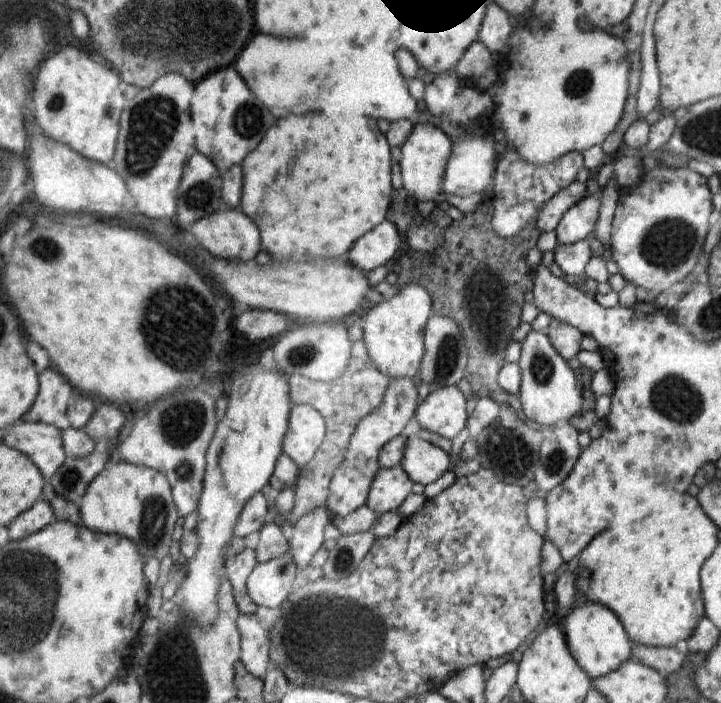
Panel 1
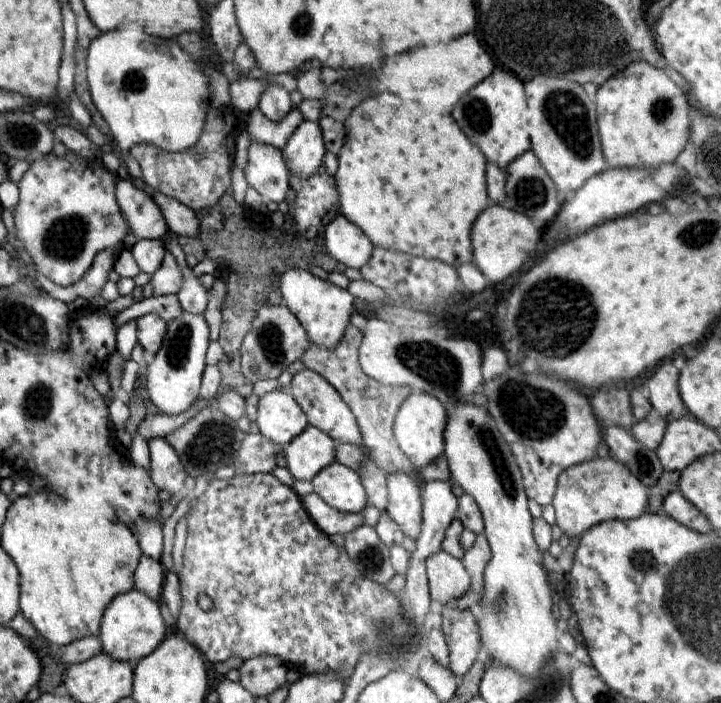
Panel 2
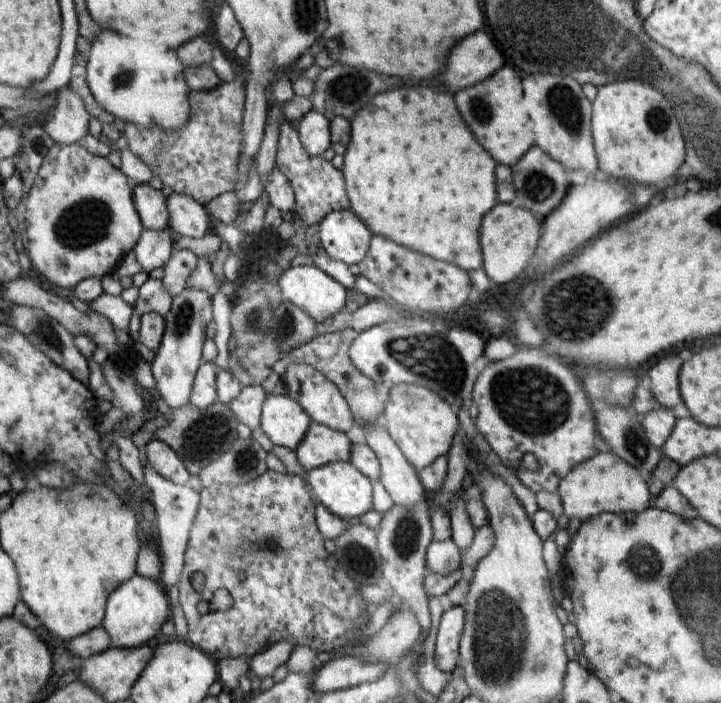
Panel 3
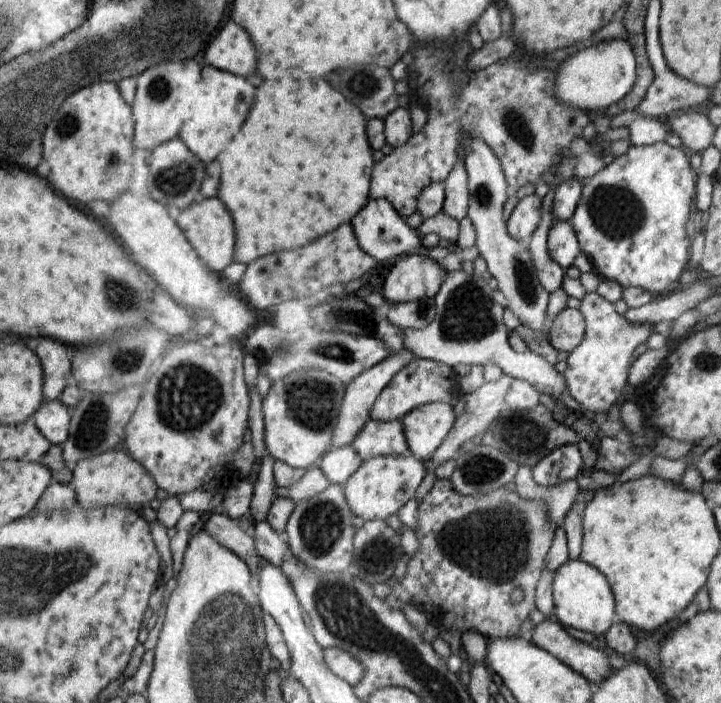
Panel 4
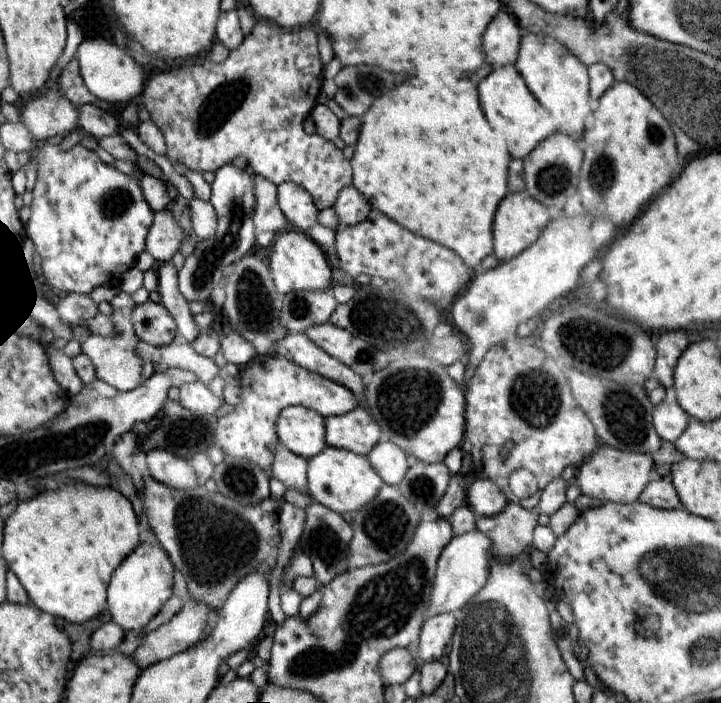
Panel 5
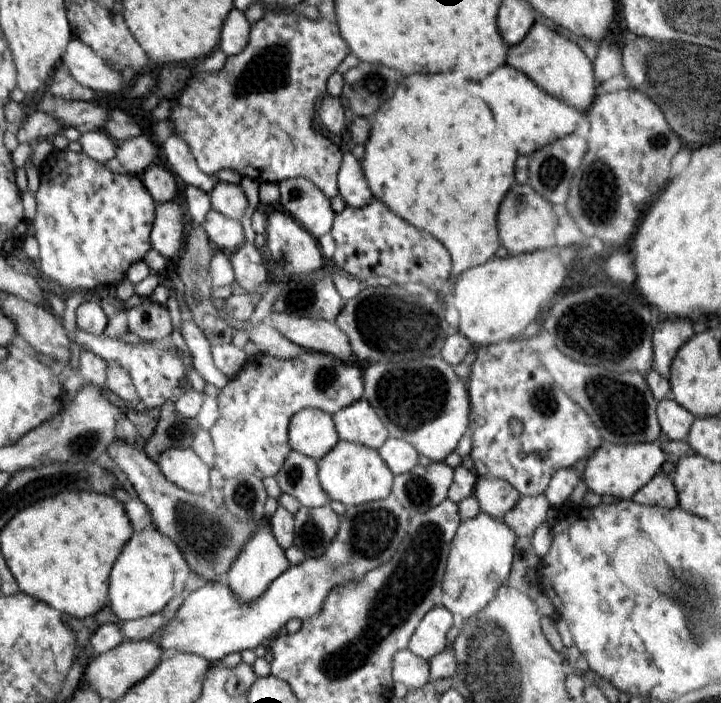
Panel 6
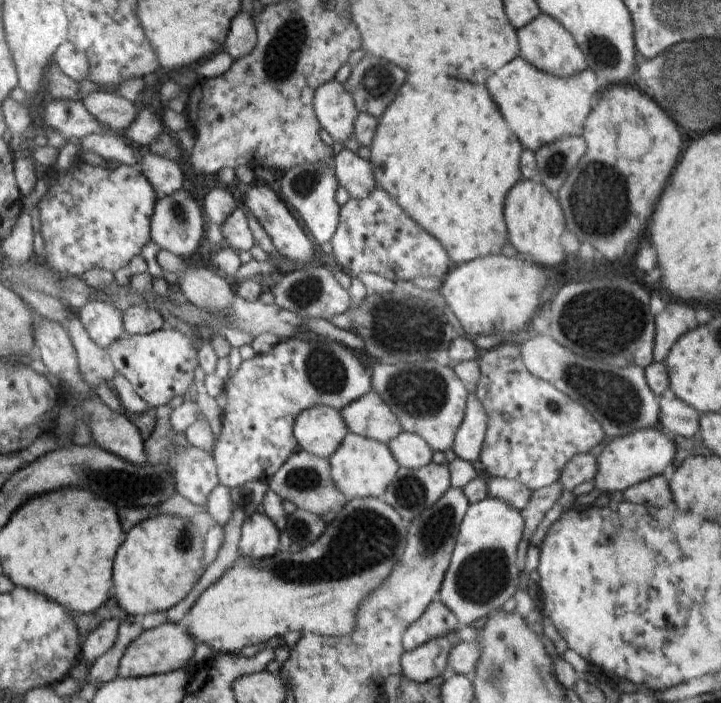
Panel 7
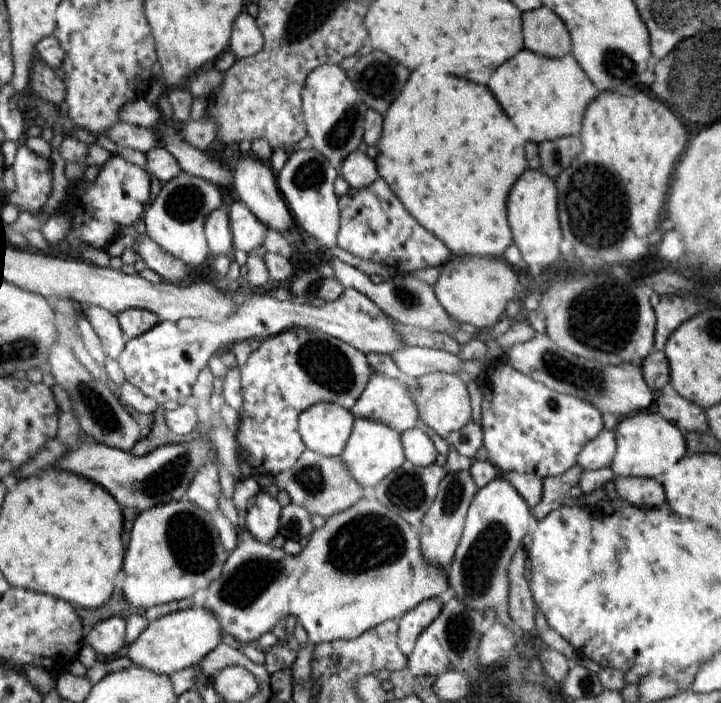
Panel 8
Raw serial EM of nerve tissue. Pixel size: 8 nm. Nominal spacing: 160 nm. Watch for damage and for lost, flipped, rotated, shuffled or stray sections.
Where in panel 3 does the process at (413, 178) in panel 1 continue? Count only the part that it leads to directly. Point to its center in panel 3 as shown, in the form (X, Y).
(315, 134)

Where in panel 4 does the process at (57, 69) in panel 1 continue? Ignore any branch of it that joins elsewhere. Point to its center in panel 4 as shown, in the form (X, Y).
(87, 145)

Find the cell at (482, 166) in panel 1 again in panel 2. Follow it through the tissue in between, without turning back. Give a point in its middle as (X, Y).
(266, 170)

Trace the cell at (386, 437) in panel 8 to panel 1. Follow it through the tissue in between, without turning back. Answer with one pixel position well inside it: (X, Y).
(388, 488)

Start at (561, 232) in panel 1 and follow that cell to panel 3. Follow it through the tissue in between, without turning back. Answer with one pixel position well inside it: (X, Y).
(153, 205)

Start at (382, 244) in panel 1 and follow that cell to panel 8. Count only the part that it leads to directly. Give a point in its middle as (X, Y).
(359, 171)

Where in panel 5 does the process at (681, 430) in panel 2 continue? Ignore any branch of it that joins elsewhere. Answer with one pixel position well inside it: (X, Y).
(703, 441)

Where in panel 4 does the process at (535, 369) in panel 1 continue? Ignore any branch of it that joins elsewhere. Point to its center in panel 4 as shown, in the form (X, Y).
(508, 261)

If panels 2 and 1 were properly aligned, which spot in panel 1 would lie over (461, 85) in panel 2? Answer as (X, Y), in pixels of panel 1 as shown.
(259, 85)

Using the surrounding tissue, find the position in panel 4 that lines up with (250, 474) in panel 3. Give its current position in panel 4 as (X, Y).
(470, 474)

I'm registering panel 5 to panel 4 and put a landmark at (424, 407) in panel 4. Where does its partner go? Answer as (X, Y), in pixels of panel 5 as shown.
(296, 407)

